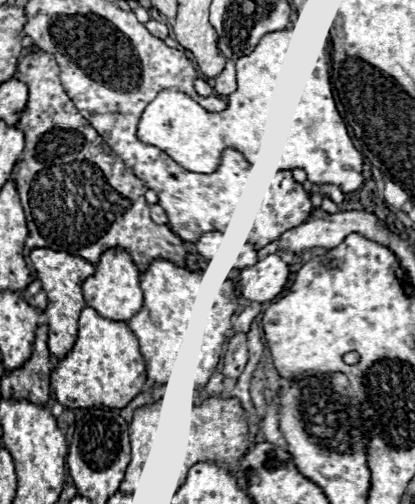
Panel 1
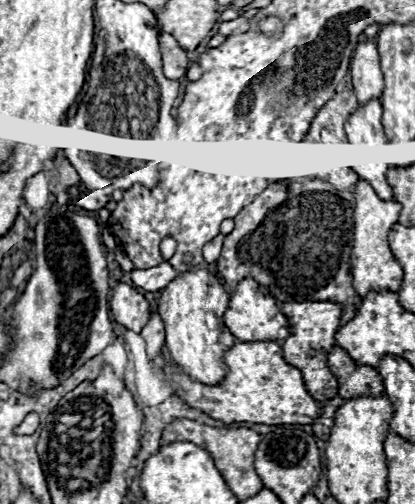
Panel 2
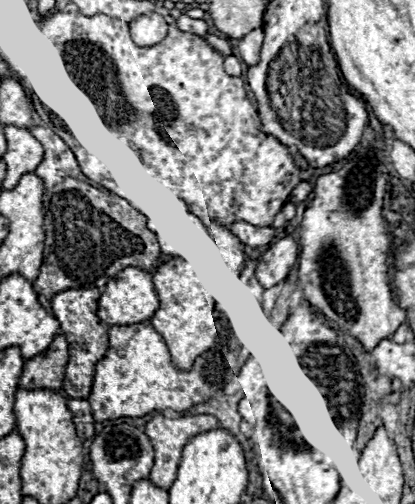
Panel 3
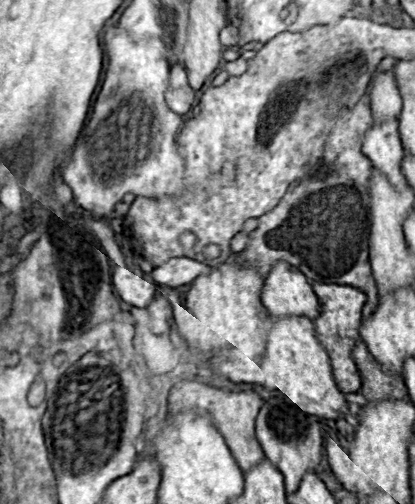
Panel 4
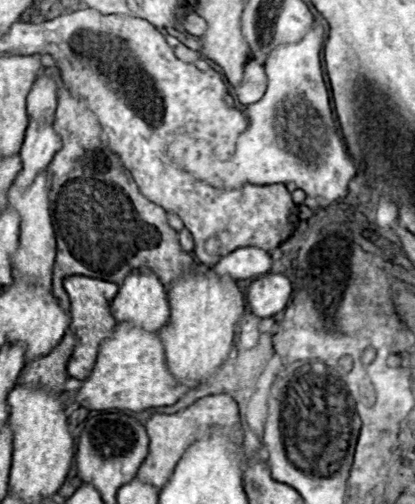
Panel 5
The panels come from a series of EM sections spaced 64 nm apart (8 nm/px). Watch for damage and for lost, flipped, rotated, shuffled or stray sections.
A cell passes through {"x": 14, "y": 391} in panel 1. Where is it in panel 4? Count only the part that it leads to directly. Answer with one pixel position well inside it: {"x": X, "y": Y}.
{"x": 379, "y": 383}

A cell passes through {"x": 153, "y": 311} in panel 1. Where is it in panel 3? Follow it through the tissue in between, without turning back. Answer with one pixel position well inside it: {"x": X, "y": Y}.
{"x": 192, "y": 296}

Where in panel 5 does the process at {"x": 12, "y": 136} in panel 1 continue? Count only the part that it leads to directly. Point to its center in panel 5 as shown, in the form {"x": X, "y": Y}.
{"x": 42, "y": 143}

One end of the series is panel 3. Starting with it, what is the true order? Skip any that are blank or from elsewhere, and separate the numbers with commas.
3, 2, 4, 5, 1

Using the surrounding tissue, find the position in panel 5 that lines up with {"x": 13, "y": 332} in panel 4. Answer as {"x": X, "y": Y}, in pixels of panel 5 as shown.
{"x": 393, "y": 334}

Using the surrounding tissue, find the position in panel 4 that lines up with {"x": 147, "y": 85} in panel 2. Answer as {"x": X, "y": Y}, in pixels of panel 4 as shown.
{"x": 154, "y": 117}

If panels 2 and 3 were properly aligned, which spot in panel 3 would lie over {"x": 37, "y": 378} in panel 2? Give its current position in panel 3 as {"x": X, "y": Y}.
{"x": 372, "y": 319}

